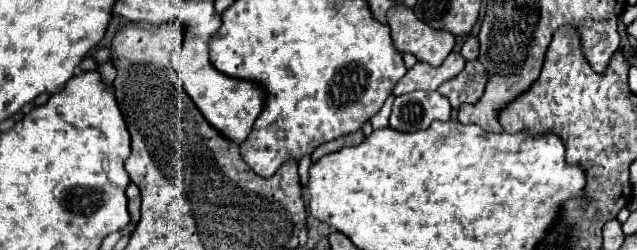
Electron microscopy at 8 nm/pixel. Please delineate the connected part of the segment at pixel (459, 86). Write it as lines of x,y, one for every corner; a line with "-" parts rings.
470,61
470,63
466,63
466,67
462,69
460,75
442,83
438,87
438,93
448,97
452,107
458,109
462,103
476,103
480,99
480,95
484,93
486,81
488,81
486,69
478,61

